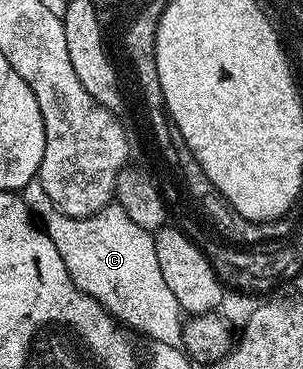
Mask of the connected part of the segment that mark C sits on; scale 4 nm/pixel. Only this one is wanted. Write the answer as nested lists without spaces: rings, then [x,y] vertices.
[[[38,179],[29,182],[22,189],[21,196],[27,208],[37,218],[38,224],[49,235],[49,239],[53,239],[53,247],[57,247],[57,255],[61,255],[65,271],[69,271],[72,283],[81,292],[97,299],[97,303],[104,305],[107,312],[128,329],[134,329],[135,332],[157,339],[161,343],[179,345],[182,342],[185,317],[177,299],[173,299],[173,291],[169,291],[165,278],[161,275],[161,266],[157,264],[155,238],[148,230],[137,227],[137,223],[133,223],[133,219],[129,219],[129,215],[125,215],[125,211],[117,203],[109,204],[88,217],[66,217],[55,206],[53,199],[45,195],[45,187],[41,187]]]

